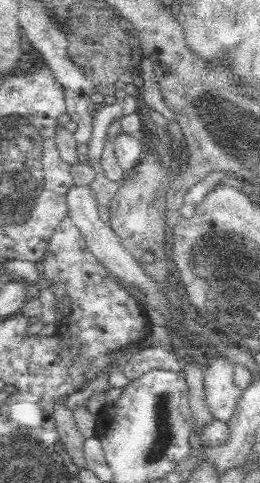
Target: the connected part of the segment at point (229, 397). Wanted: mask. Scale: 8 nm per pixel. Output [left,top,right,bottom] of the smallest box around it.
[204,359,243,425]

